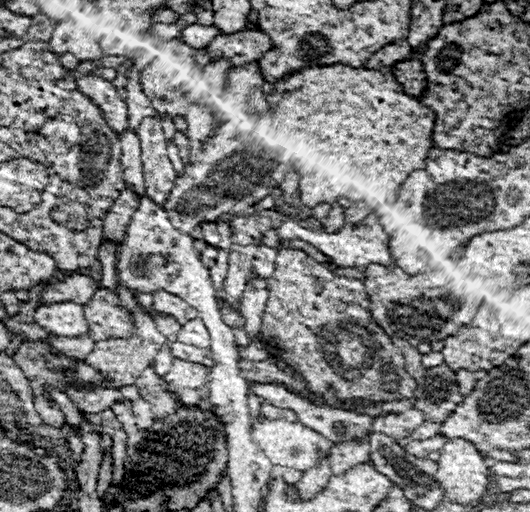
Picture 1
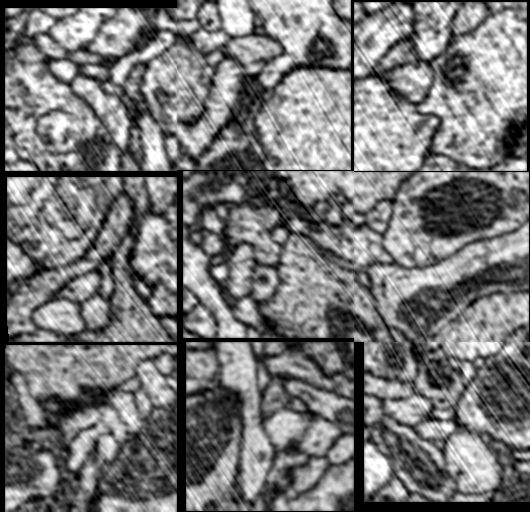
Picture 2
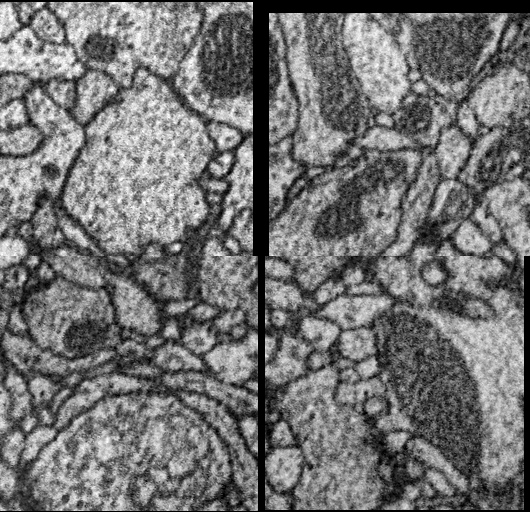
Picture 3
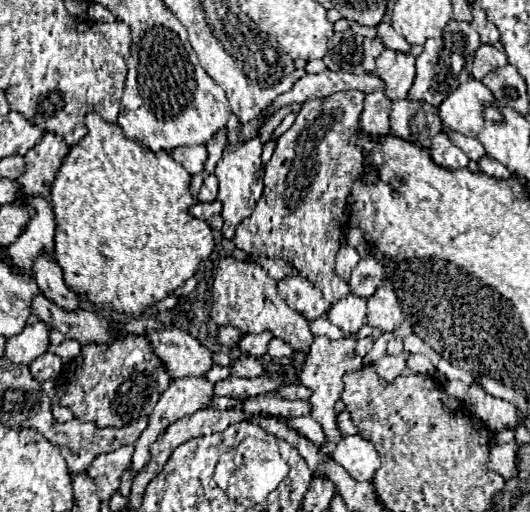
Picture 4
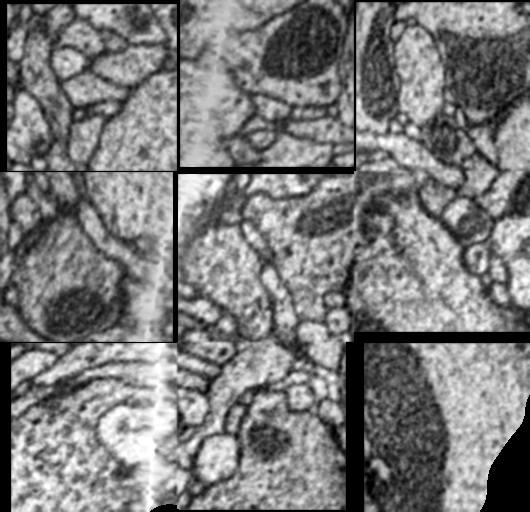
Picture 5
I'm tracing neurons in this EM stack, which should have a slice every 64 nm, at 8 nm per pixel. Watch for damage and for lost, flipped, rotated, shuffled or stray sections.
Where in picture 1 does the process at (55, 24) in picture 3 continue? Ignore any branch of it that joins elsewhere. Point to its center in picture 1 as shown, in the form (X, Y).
(465, 4)

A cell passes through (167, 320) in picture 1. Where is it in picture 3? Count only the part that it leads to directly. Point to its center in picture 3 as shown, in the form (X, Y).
(320, 359)

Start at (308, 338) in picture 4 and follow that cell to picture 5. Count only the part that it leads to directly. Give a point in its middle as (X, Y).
(223, 267)

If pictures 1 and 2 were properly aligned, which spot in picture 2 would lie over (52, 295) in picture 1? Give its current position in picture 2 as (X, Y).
(47, 296)

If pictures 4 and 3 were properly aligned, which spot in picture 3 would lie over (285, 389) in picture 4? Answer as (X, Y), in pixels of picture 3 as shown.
(233, 376)

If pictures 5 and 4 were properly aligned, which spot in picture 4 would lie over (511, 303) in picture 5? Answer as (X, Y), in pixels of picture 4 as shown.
(508, 169)

